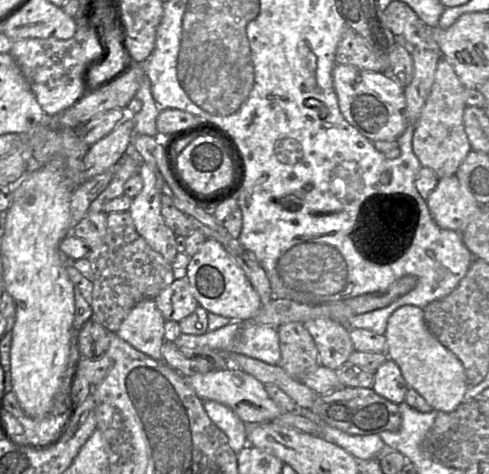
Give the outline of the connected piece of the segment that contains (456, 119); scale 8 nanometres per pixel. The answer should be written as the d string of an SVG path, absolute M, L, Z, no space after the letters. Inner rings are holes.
M441 58L430 95L414 125L412 139L413 152L421 165L433 170L439 179L455 175L462 161L472 150L463 121L466 106L465 87L450 63Z

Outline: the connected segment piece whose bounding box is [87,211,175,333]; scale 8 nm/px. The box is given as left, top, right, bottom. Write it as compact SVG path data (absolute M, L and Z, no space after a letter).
M128 211L111 212L107 214L106 235L98 247L90 249L87 258L91 263L94 281L92 291L93 318L108 332L116 333L129 312L141 301L155 299L158 294L168 287L174 280L172 263L155 250L141 237Z

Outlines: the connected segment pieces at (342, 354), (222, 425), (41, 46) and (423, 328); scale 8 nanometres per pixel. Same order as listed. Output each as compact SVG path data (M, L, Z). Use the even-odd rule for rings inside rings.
M318 317L306 321L304 325L315 341L321 365L336 370L347 363L354 351L347 324Z
M205 400L203 407L210 420L228 437L235 453L247 445L246 424L228 406L216 401Z
M80 8L77 17L78 29L75 35L68 40L56 38L29 38L13 42L11 55L19 65L25 79L37 102L47 116L56 115L75 104L85 93L89 94L92 90L90 84L90 73L101 65L106 57L107 44L104 38L102 26L98 20L83 22L80 16Z
M414 305L398 308L389 318L386 353L400 368L409 388L416 390L438 412L451 412L459 407L469 388L465 369L458 357L444 347L428 329L424 309Z

